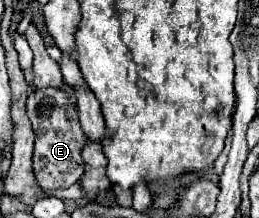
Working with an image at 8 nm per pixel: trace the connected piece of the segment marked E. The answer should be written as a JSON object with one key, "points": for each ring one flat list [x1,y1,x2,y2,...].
{"points":[[55,87,37,89,27,99,27,113,35,131,33,169,41,189,55,191,77,183,85,173,85,161,81,157,81,151,85,147,85,133,79,125,77,105,69,99,69,93]]}

